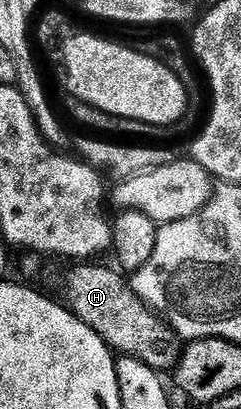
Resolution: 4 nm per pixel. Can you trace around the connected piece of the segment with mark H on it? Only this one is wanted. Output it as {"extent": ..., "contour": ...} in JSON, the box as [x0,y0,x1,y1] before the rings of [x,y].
{"extent":[63,264,185,372],"contour":[[[99,264],[68,265],[71,267],[63,274],[63,305],[89,324],[89,328],[93,328],[93,332],[97,332],[116,355],[144,362],[158,372],[174,371],[185,353],[184,339],[135,295],[130,281],[118,269],[95,265]]]}

